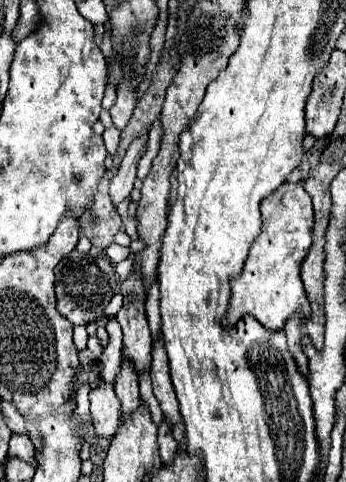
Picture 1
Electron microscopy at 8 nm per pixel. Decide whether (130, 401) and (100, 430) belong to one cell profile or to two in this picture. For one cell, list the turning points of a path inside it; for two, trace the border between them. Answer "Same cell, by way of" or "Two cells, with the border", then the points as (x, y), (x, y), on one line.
Two cells, with the border (114, 387), (115, 394), (117, 395), (118, 401), (120, 403), (120, 409), (123, 418)

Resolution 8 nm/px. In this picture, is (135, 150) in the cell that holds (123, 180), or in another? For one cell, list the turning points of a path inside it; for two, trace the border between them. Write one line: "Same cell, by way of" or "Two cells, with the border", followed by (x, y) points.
Same cell, by way of (127, 165)

